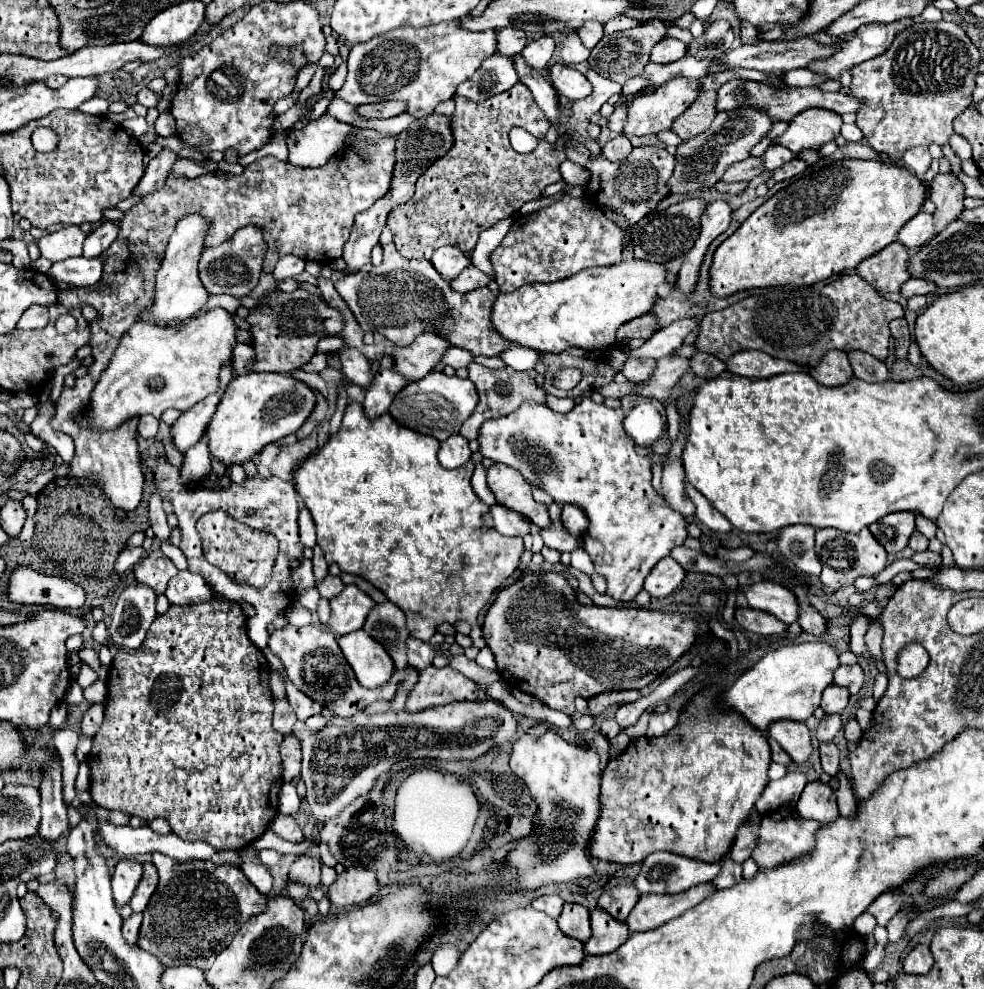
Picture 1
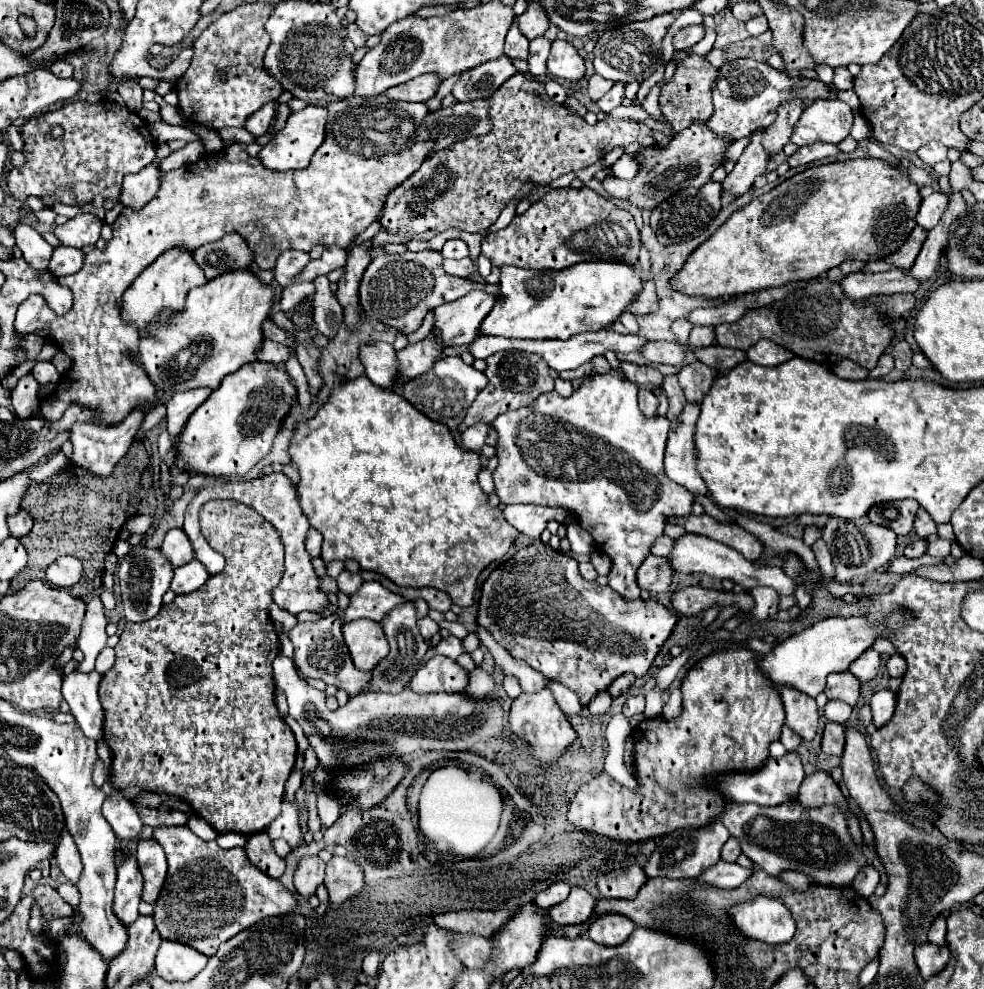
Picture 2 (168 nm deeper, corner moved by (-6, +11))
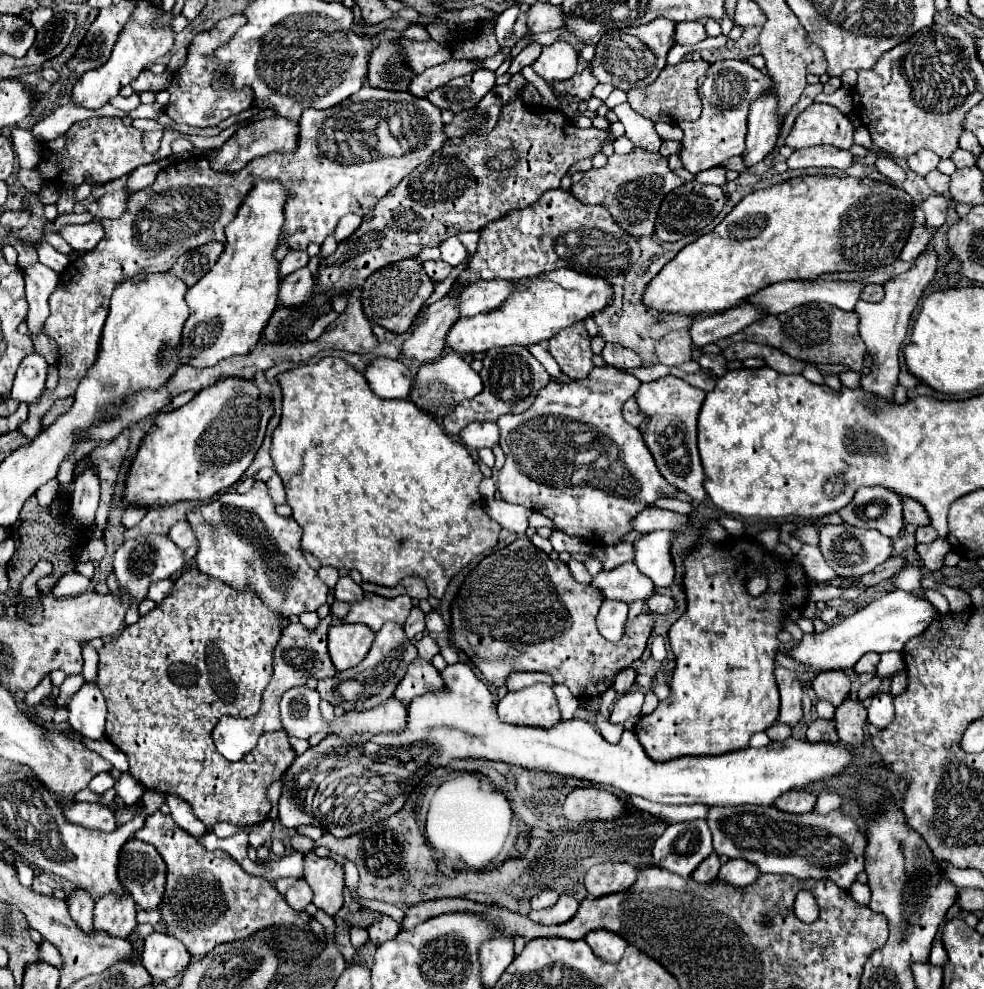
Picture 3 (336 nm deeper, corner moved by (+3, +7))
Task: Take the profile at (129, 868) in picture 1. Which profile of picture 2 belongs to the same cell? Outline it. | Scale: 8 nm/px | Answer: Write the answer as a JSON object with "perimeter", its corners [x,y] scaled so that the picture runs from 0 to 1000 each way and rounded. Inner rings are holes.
{"perimeter":[[[128,866],[120,876],[120,890],[116,902],[116,926],[124,930],[124,934],[134,934],[140,924],[140,914],[144,908],[144,884],[140,882],[140,872],[136,866]]]}

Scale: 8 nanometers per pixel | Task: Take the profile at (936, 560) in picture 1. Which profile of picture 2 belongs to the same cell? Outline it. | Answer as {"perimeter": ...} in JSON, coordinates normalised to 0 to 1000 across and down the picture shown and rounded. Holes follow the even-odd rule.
{"perimeter":[[[929,546],[929,548],[925,548],[925,550],[919,554],[919,562],[921,562],[921,564],[935,564],[935,562],[941,558],[941,552],[943,552],[941,546]]]}

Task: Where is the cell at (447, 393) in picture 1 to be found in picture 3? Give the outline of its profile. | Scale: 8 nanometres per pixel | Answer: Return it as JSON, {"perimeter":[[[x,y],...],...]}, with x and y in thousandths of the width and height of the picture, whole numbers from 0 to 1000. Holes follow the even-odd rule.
{"perimeter":[[[454,358],[446,362],[444,366],[436,366],[426,372],[422,386],[418,390],[418,396],[416,396],[416,404],[426,415],[440,421],[442,425],[450,425],[454,417],[460,417],[460,413],[464,413],[464,408],[485,400],[489,394],[491,394],[491,386],[487,378],[481,376],[479,370],[466,358]]]}

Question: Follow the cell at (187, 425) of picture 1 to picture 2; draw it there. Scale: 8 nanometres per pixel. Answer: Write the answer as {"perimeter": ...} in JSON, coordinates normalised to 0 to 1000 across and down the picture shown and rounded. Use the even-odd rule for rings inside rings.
{"perimeter":[[[195,392],[195,394],[189,394],[189,396],[181,396],[181,398],[175,398],[175,402],[171,404],[171,417],[169,417],[169,423],[171,423],[171,437],[175,441],[175,455],[171,459],[171,471],[177,471],[177,463],[179,463],[179,457],[177,457],[177,451],[179,451],[179,443],[181,439],[185,437],[191,421],[213,400],[213,392]]]}

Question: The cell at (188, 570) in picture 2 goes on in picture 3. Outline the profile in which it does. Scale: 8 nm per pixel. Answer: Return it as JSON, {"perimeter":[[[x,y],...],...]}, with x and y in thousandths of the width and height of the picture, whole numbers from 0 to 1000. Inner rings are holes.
{"perimeter":[[[168,584],[168,586],[162,586],[162,588],[155,588],[153,593],[151,593],[151,605],[153,607],[158,607],[158,609],[164,609],[166,605],[170,605],[172,601],[174,601],[174,597],[176,597],[176,586],[174,584]]]}

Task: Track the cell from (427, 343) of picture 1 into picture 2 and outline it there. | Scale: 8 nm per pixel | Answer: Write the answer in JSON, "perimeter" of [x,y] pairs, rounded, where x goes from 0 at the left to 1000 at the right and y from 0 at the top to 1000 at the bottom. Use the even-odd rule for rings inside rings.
{"perimeter":[[[480,293],[474,299],[449,307],[443,311],[443,328],[445,336],[449,336],[449,348],[478,348],[486,340],[486,328],[496,320],[500,309],[504,307],[506,297]]]}

